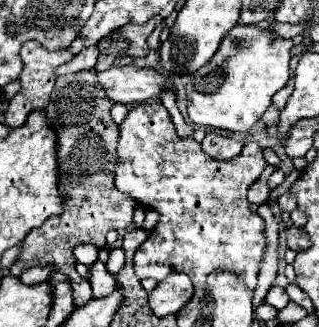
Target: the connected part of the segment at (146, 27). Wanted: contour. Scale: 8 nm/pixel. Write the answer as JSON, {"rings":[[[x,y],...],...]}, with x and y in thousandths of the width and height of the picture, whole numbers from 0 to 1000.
{"rings":[[[486,49],[455,73],[398,73],[361,98],[348,98],[335,116],[310,128],[310,190],[298,196],[298,214],[335,214],[335,202],[354,196],[373,171],[417,171],[417,177],[455,177],[467,165],[461,116],[486,92],[492,73],[505,73],[511,55]]]}

